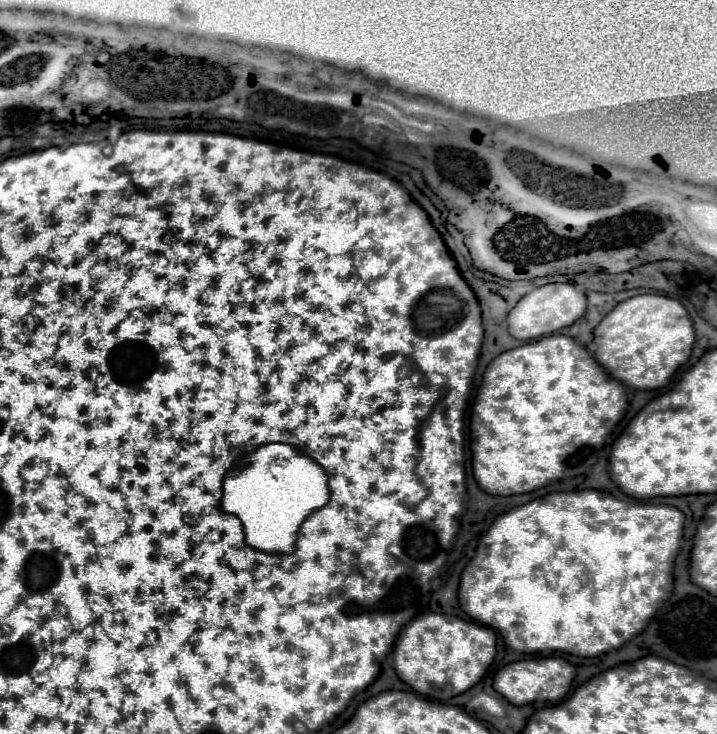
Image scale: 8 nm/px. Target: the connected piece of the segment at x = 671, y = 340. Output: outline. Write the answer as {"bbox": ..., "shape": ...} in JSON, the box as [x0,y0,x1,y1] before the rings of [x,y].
{"bbox":[594,295,694,389],"shape":[[[636,295],[618,303],[594,329],[596,361],[618,381],[634,389],[662,389],[692,353],[694,327],[680,301],[664,295]]]}

